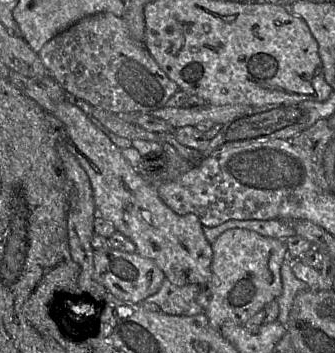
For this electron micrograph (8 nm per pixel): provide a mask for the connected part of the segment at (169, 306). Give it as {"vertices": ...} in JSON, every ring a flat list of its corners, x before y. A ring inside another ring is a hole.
{"vertices":[[166,277,160,289,147,297,145,302,158,305,166,314,192,316,203,313,203,308,196,301,200,290,198,284,177,286]]}

